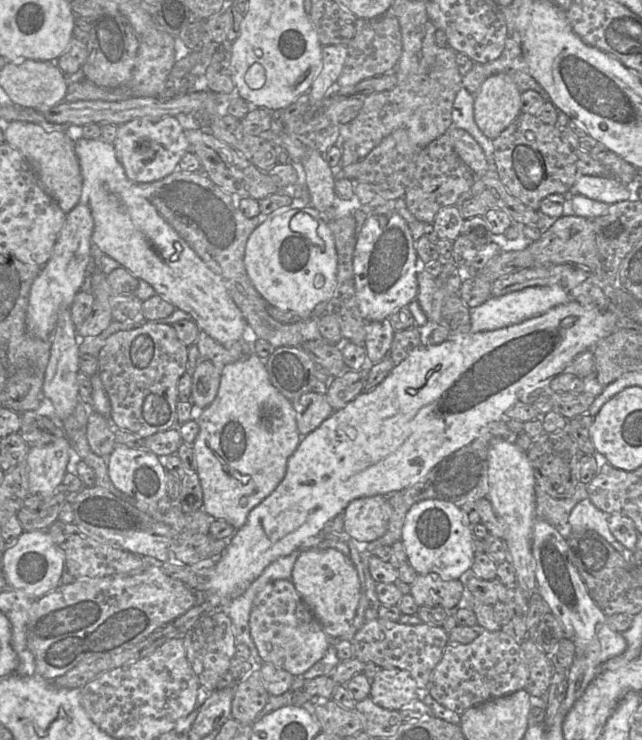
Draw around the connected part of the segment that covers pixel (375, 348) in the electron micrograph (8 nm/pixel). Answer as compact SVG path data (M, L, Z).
M387 319L365 322L365 330L364 348L368 363L376 364L389 355L395 331Z

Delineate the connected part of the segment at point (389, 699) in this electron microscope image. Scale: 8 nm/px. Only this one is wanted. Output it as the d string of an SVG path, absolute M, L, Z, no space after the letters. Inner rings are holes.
M381 668L370 682L369 697L382 708L399 711L418 698L417 684L406 670Z

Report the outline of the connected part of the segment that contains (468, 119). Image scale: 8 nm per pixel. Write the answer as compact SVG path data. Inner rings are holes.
M464 87L458 91L452 108L453 126L465 130L477 141L485 153L489 172L496 174L494 146L492 140L483 134L474 120L474 100L475 95Z

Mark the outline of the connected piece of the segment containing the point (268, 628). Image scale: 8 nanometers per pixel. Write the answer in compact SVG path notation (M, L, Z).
M291 579L270 582L257 594L250 612L249 627L262 661L280 667L293 676L303 674L317 663L331 643Z

